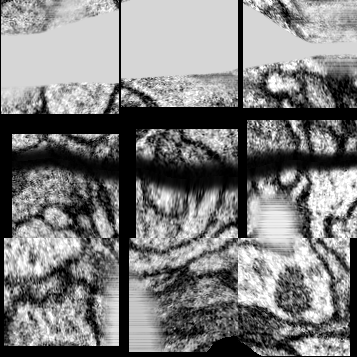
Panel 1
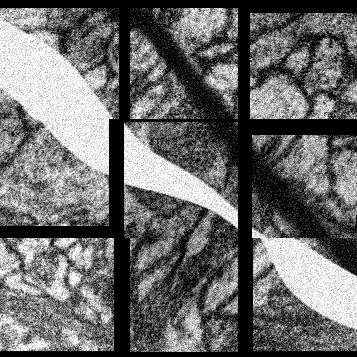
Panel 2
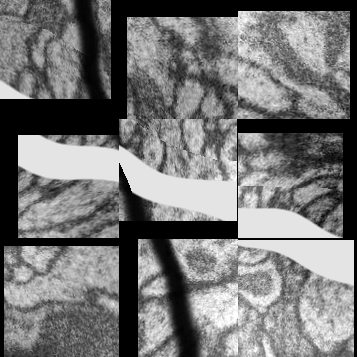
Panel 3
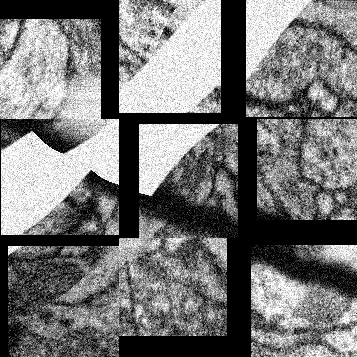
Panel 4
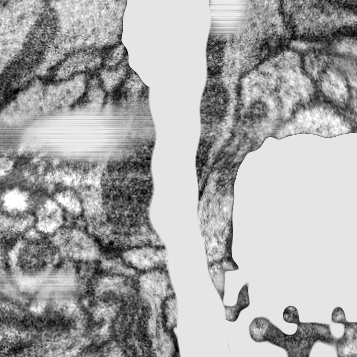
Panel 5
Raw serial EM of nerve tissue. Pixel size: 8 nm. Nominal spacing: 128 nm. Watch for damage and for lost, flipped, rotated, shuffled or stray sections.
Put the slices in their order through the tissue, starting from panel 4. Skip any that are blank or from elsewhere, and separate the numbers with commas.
4, 1, 2, 5, 3

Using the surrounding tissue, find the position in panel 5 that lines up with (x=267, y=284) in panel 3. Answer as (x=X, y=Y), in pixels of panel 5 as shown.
(x=32, y=255)

